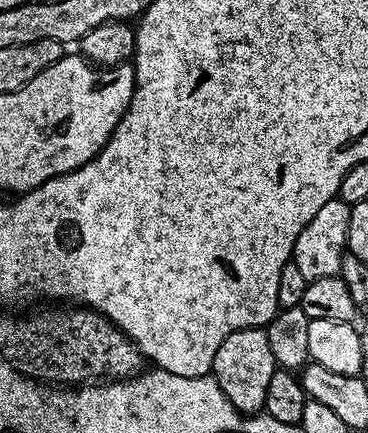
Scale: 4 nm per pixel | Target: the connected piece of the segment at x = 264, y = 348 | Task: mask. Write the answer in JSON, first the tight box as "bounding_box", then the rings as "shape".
{"bounding_box":[211,327,278,415],"shape":[[[248,327],[231,333],[231,337],[227,337],[223,345],[219,345],[219,353],[215,353],[211,375],[217,380],[219,389],[223,389],[227,401],[231,401],[231,405],[235,405],[237,411],[243,412],[244,415],[256,415],[264,408],[271,373],[278,369],[265,330]]]}

